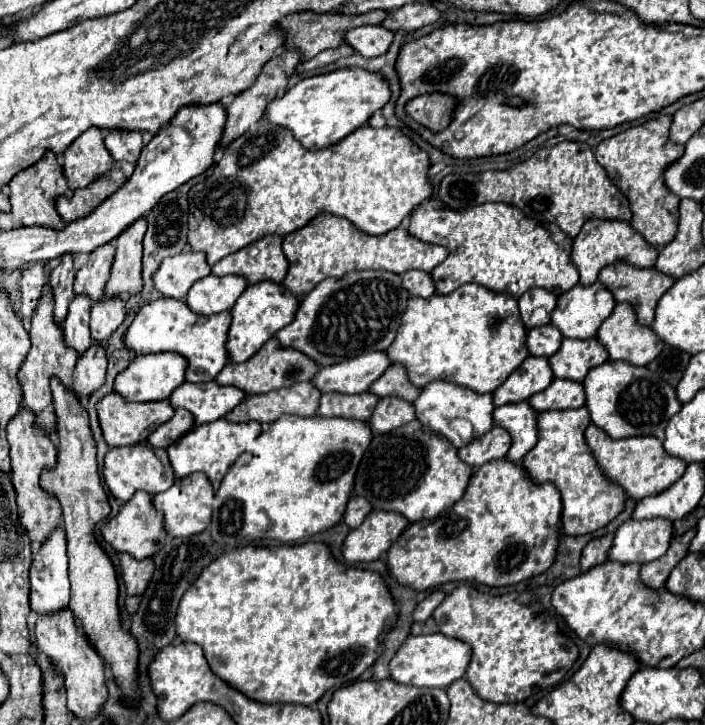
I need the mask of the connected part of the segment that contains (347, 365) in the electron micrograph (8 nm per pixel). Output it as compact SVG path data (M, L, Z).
M368 350L352 360L322 368L312 380L320 392L342 392L342 394L360 394L376 382L386 368L392 364L386 352Z

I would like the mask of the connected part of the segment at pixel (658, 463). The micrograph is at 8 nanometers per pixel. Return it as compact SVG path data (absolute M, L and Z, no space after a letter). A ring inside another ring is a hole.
M590 424L586 430L586 440L588 446L592 448L598 464L602 466L604 474L620 484L630 498L634 500L642 500L646 496L656 496L660 492L664 492L666 488L670 488L686 470L686 462L684 460L676 460L676 456L670 456L664 446L662 440L656 436L632 436L632 438L620 438L614 440L610 436L606 436L598 426Z

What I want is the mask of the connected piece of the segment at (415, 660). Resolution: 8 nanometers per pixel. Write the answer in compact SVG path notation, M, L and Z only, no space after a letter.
M424 634L424 636L410 636L396 656L390 662L392 680L400 684L414 684L424 688L448 688L454 680L460 680L470 664L472 648L458 640L444 634Z

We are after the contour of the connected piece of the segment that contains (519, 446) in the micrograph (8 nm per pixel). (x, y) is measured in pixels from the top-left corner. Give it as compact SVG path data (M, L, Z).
M528 402L504 404L494 410L494 424L506 428L512 436L508 460L520 462L538 442L538 412Z

